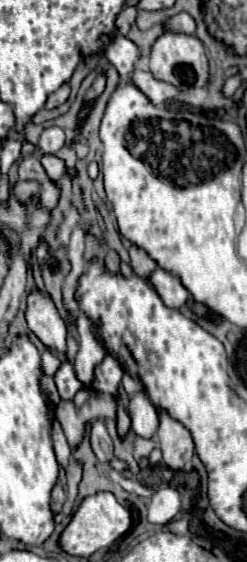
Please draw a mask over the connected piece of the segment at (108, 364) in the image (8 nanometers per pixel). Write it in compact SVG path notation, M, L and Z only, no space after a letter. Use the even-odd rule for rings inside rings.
M111 353L105 355L105 359L97 365L95 369L95 379L93 379L93 387L99 391L99 393L111 393L115 395L117 393L117 387L119 387L119 381L123 377L123 365L119 363L119 359Z

